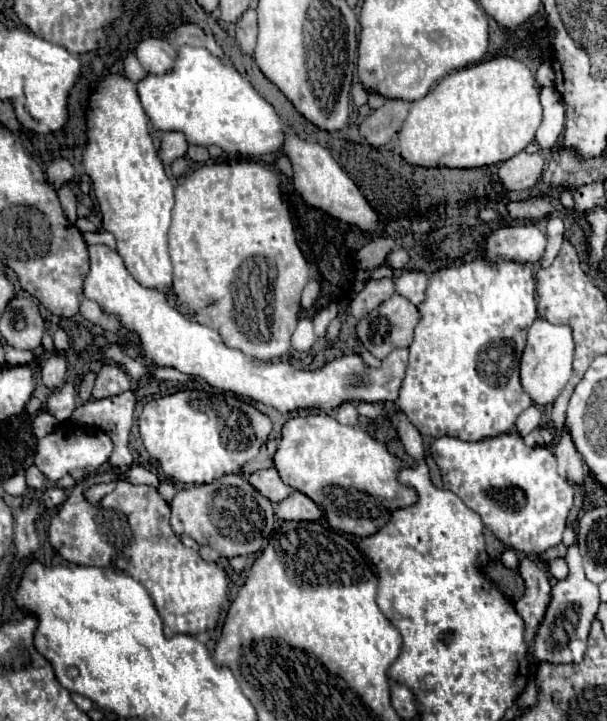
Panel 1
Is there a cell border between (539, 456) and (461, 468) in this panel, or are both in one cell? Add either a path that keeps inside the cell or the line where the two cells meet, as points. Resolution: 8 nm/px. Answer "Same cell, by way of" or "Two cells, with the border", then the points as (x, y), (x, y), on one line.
Same cell, by way of (518, 466), (473, 471)

